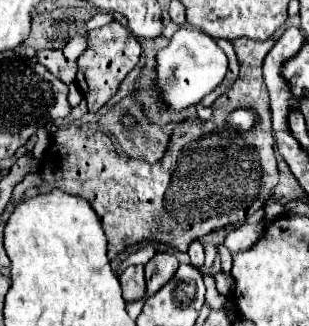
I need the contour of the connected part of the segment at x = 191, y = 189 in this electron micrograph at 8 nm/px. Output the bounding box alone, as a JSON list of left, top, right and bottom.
[24,37,278,259]

